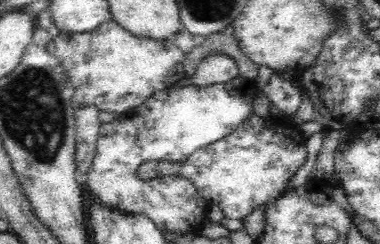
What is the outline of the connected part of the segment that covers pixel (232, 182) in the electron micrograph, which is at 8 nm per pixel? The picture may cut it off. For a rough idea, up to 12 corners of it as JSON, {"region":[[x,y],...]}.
{"region":[[253,111],[185,162],[138,177],[186,177],[242,221],[278,199],[306,157],[291,116]]}

